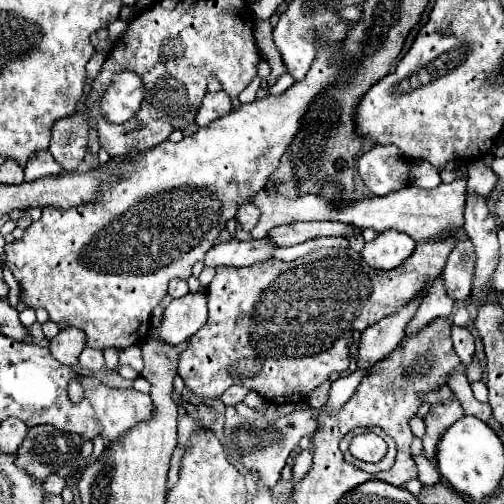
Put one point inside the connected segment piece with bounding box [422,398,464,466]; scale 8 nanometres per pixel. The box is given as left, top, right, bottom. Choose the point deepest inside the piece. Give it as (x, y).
(440, 417)

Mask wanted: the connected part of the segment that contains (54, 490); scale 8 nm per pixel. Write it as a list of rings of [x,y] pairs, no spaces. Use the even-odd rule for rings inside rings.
[[[58,474],[48,476],[46,482],[44,482],[44,490],[46,490],[46,494],[62,494],[62,488],[64,488],[64,486],[66,486],[66,480],[60,478]]]

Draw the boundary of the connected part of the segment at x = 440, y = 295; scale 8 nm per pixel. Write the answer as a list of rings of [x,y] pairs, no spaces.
[[[436,278],[430,292],[422,298],[420,308],[416,312],[416,316],[410,320],[410,324],[406,326],[406,334],[418,332],[422,326],[426,326],[430,320],[440,318],[440,316],[450,316],[454,308],[454,298],[448,296],[448,292],[444,290],[444,278]]]

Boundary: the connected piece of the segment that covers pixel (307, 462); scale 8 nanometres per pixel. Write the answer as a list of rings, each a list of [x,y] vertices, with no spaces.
[[[312,448],[310,450],[302,450],[298,456],[296,456],[296,462],[294,462],[294,472],[292,472],[292,488],[298,484],[298,478],[302,476],[302,472],[308,472],[312,466]]]

